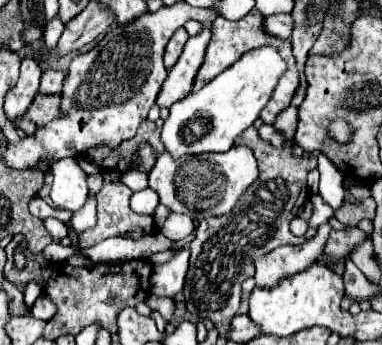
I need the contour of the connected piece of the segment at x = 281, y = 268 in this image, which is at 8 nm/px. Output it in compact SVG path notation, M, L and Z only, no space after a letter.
M326 222L318 226L314 238L308 238L300 246L280 246L260 260L256 260L256 284L274 286L282 276L290 276L308 268L322 252L330 238L332 226Z

